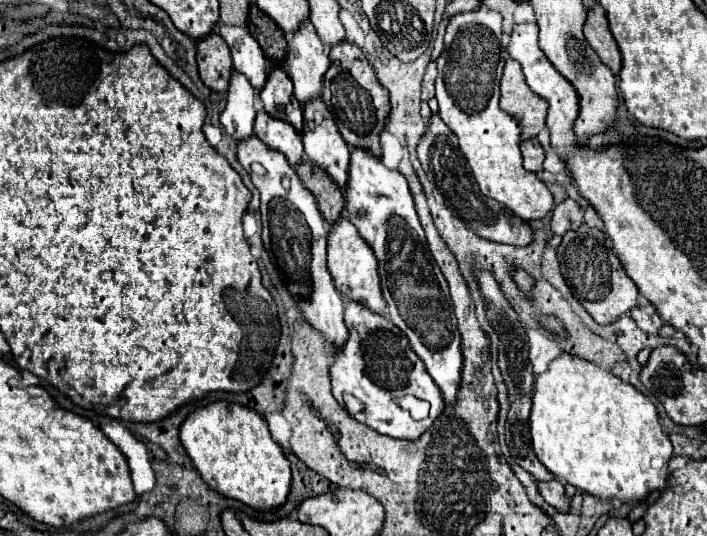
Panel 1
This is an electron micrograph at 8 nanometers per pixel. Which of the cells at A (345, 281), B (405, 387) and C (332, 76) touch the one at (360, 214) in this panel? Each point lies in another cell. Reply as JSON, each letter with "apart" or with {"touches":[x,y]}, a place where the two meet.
{"A":{"touches":[375,257]},"B":{"touches":[417,355]},"C":{"touches":[366,149]}}

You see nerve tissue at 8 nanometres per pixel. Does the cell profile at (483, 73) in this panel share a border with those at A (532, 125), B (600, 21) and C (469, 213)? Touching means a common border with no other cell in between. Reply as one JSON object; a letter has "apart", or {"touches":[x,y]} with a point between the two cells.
{"A":{"touches":[502,107]},"B":"apart","C":{"touches":[473,174]}}

